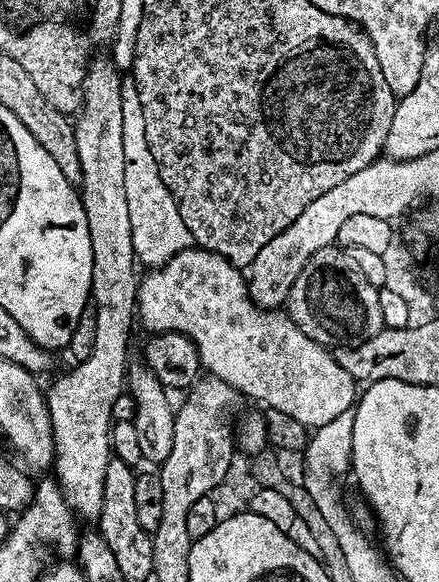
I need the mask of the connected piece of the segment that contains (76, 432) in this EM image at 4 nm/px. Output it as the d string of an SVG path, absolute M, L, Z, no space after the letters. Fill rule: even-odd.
M91 58L87 69L86 76L82 82L82 105L77 112L76 118L73 120L73 129L75 133L76 154L80 159L80 173L82 180L80 182L80 194L82 196L82 204L84 205L84 217L88 217L88 233L92 237L92 285L90 286L90 297L92 306L96 309L96 341L92 348L92 357L75 362L74 368L67 375L62 375L49 388L45 388L46 404L48 405L48 413L52 421L52 433L54 434L54 462L52 464L52 472L58 478L58 487L62 490L62 495L66 498L66 503L74 511L79 511L84 518L90 521L97 520L102 501L104 499L104 469L108 469L108 461L112 458L110 450L110 429L112 420L114 419L114 406L116 405L116 397L124 394L126 387L126 372L128 370L128 358L126 359L126 345L130 341L130 326L136 323L136 308L138 306L138 285L140 282L139 272L134 272L136 268L136 256L134 254L134 246L132 245L132 221L128 218L128 197L124 197L124 105L122 104L122 80L123 76L118 75L118 71L106 59Z

